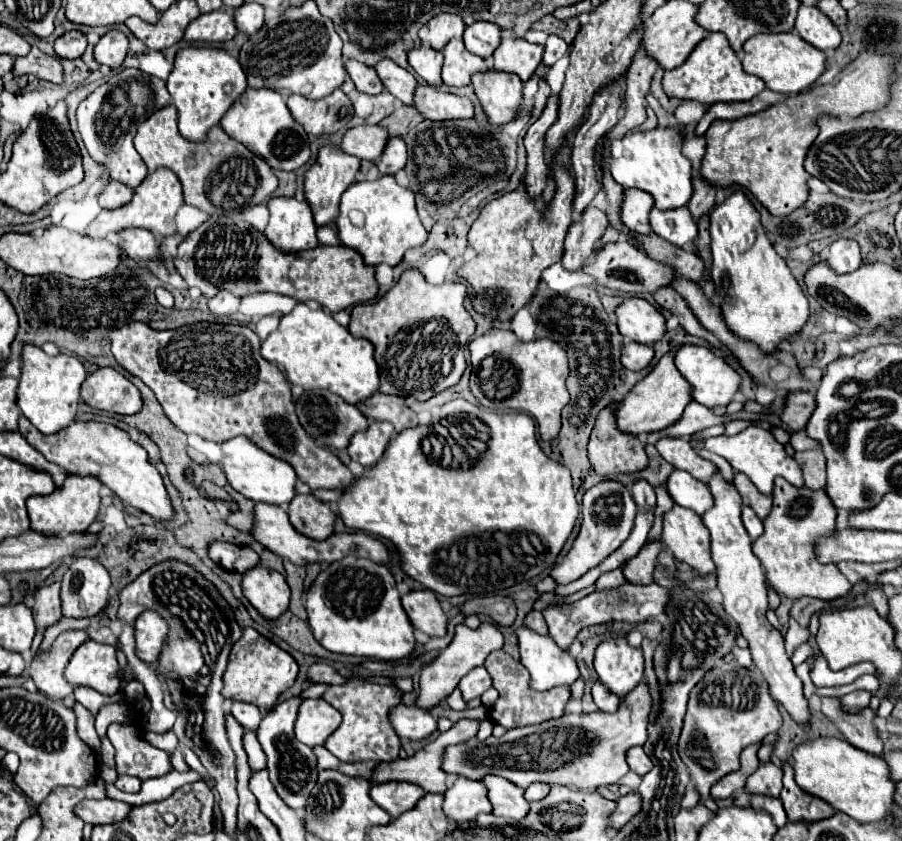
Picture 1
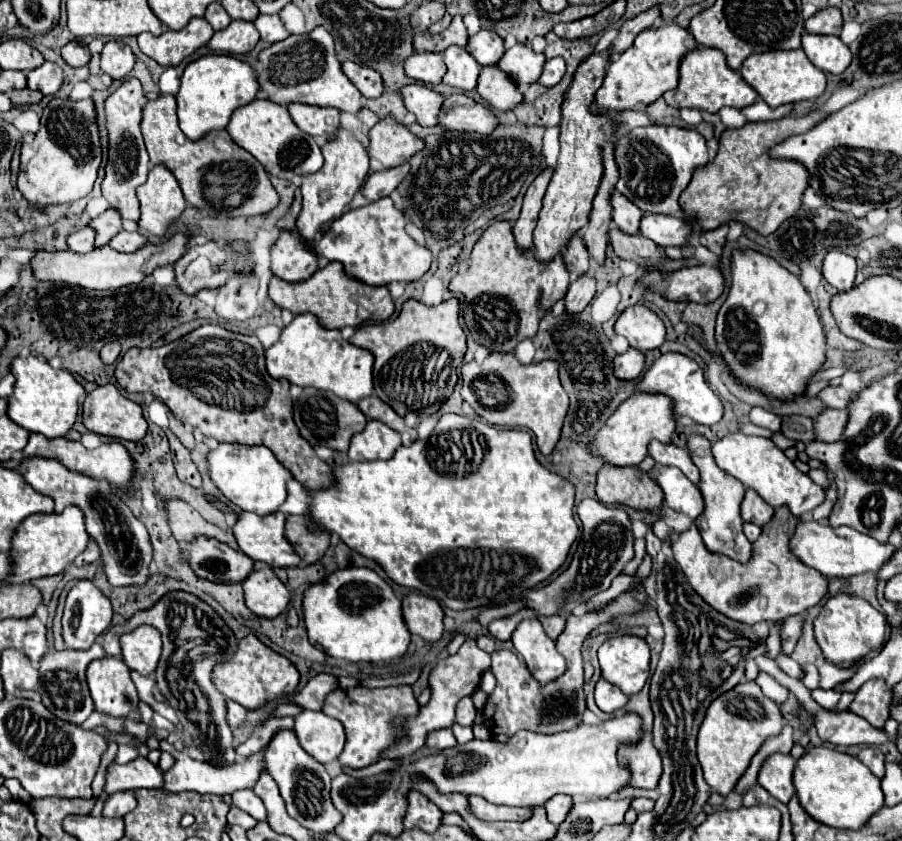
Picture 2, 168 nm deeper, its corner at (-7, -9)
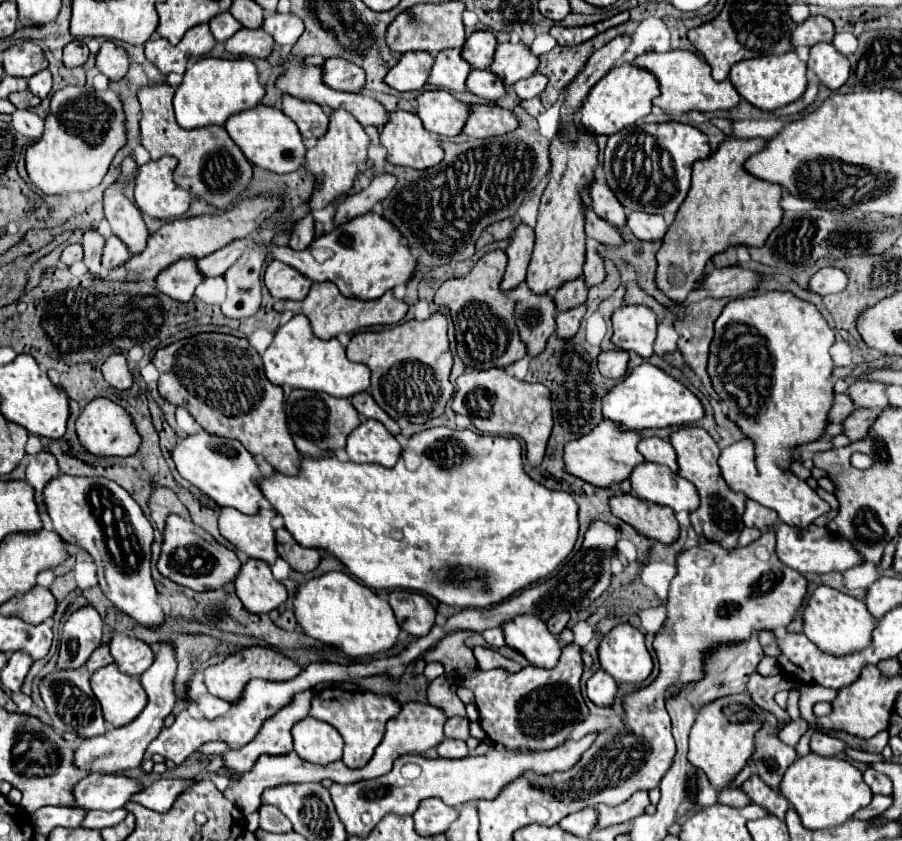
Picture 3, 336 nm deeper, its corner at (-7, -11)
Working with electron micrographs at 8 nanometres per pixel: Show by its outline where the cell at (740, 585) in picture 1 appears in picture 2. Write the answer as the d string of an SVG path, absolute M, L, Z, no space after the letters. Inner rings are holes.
M701 434L687 436L687 450L691 454L693 464L699 468L699 474L701 474L699 490L705 500L705 510L701 512L701 516L695 518L695 526L701 534L701 538L705 540L705 544L711 552L721 552L733 560L747 562L751 558L751 542L743 534L743 522L739 516L739 506L741 506L741 500L745 494L745 488L741 486L741 482L733 482L733 478L725 478L725 474L721 474L721 470L717 470L717 464L711 454L711 442L705 436L701 436Z

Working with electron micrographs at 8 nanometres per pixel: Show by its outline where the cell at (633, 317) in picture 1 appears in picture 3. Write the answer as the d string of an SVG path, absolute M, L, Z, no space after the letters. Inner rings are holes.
M621 306L613 312L613 338L611 342L621 350L635 350L639 356L653 356L657 338L657 318L647 306Z

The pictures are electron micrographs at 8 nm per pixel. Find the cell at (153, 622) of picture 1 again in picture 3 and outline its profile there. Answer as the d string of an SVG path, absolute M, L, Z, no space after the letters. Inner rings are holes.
M115 634L109 646L119 670L131 676L141 676L155 660L155 652L151 650L151 646L133 636Z

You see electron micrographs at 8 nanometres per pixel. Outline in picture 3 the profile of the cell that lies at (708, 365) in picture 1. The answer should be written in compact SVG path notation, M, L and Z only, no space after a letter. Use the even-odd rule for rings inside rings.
M645 362L637 366L613 390L609 390L607 396L603 396L603 416L619 422L623 428L643 430L643 428L667 428L667 426L685 426L691 422L699 422L705 416L705 408L701 400L681 380Z

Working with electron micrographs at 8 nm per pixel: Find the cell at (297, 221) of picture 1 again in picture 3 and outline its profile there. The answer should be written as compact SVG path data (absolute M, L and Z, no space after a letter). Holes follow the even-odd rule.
M279 260L269 262L263 280L271 296L277 300L303 300L311 288L307 276L301 276L295 268L289 268Z

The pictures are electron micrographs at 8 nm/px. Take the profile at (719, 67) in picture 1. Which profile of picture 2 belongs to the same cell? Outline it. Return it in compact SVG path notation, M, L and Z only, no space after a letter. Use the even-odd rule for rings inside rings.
M697 48L693 52L687 52L681 58L679 66L679 86L667 94L663 94L665 102L677 110L681 108L697 108L705 112L719 112L723 106L731 108L745 108L753 104L759 96L753 88L747 86L747 82L741 78L739 72L729 70L725 64L725 56L717 48Z

